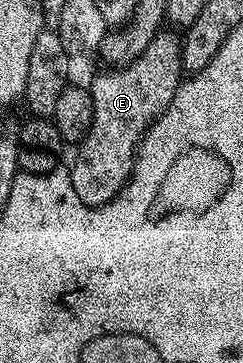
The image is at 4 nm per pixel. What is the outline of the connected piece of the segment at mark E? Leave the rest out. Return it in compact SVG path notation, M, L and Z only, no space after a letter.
M159 30L152 37L148 49L136 57L126 67L103 70L103 75L94 79L94 84L89 84L88 90L94 106L94 120L77 148L78 156L74 159L74 168L69 168L68 174L72 181L72 189L76 189L76 197L80 197L82 203L89 207L103 207L105 203L111 203L122 191L122 186L130 180L134 172L134 156L138 154L138 146L142 144L142 138L146 130L151 127L155 119L159 119L168 109L172 97L178 92L178 84L183 82L182 69L182 41L173 30Z

